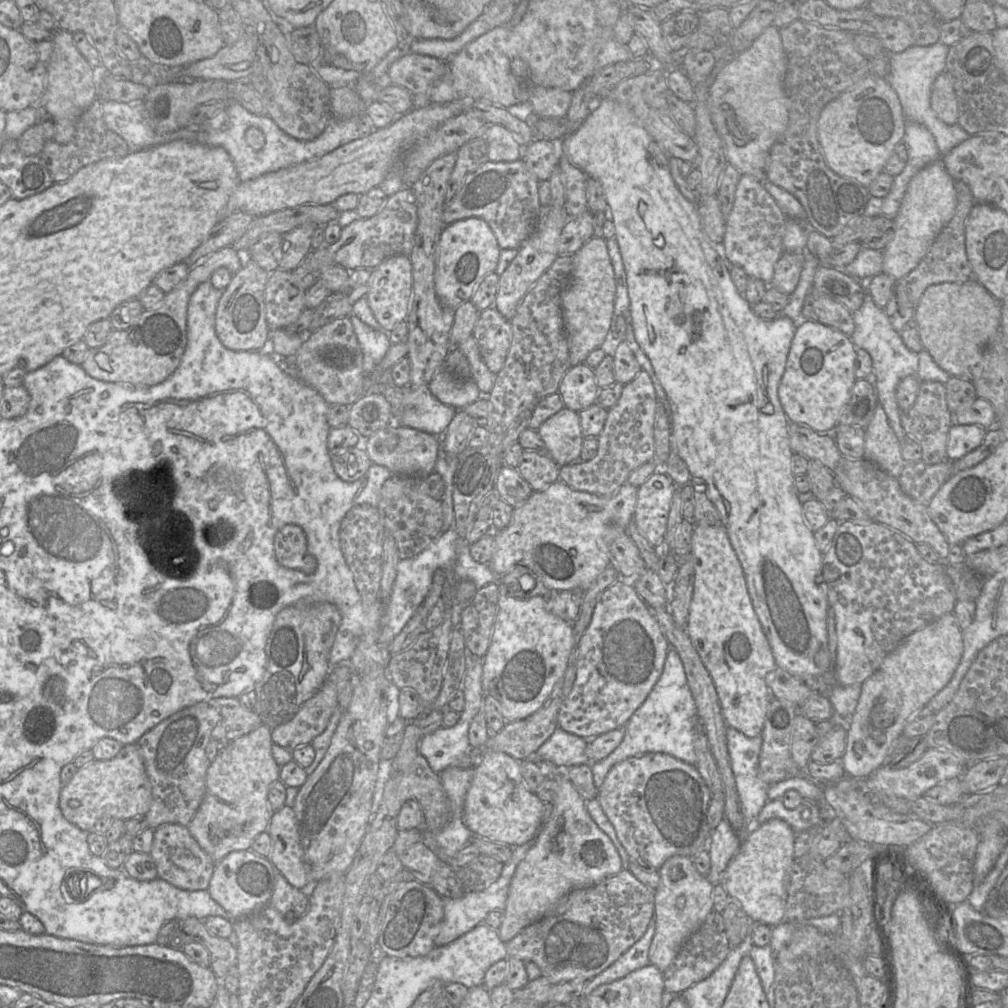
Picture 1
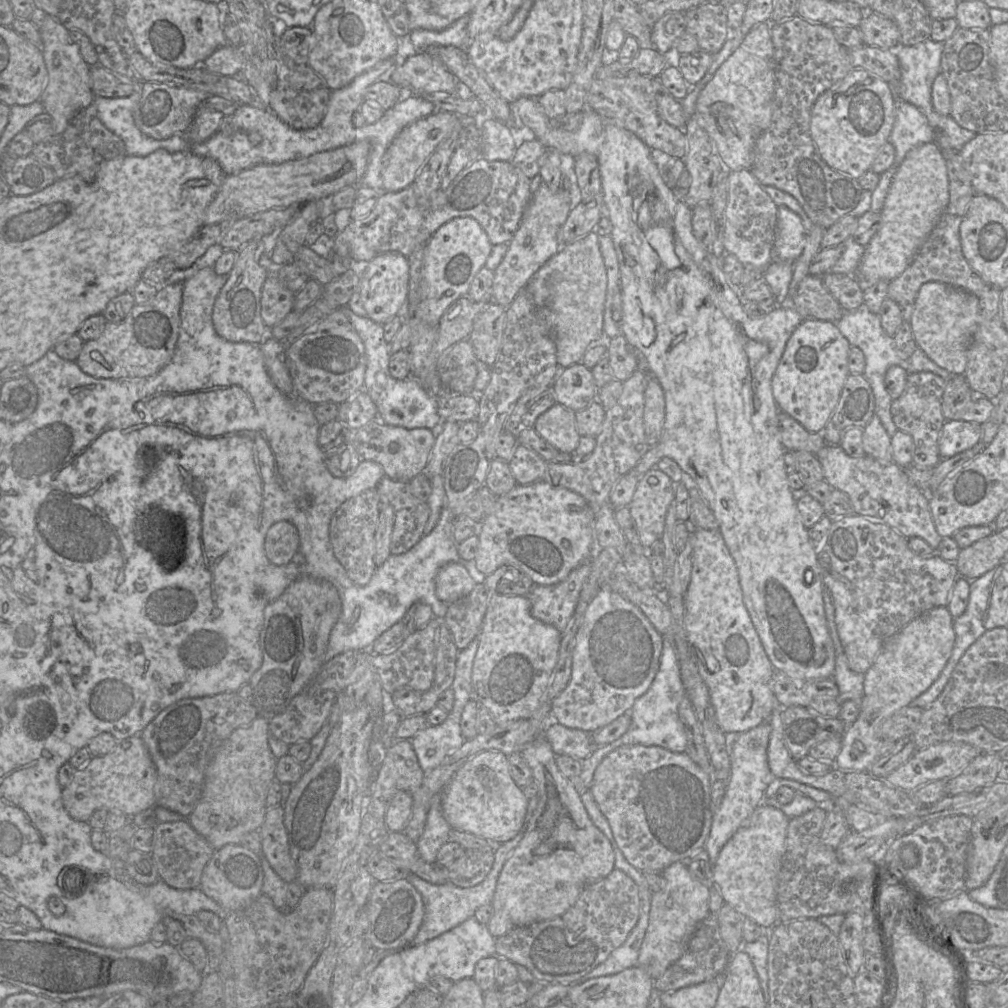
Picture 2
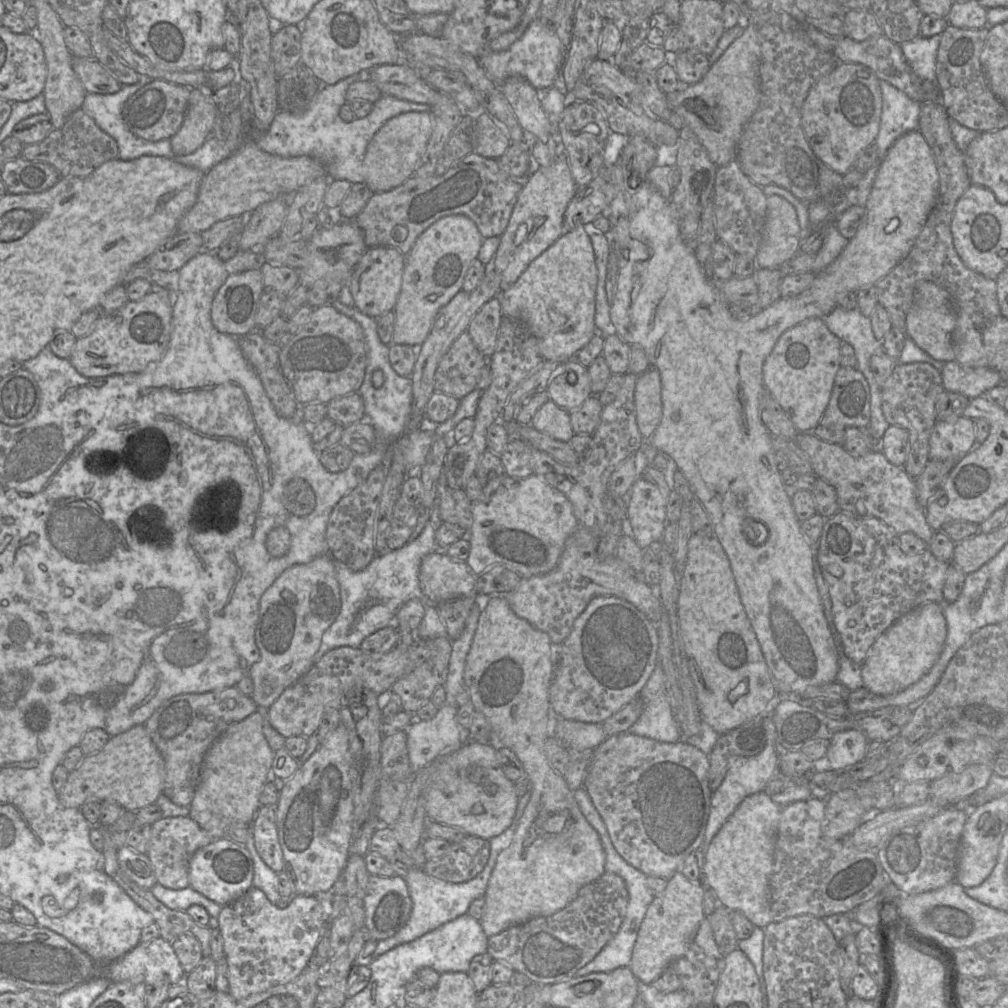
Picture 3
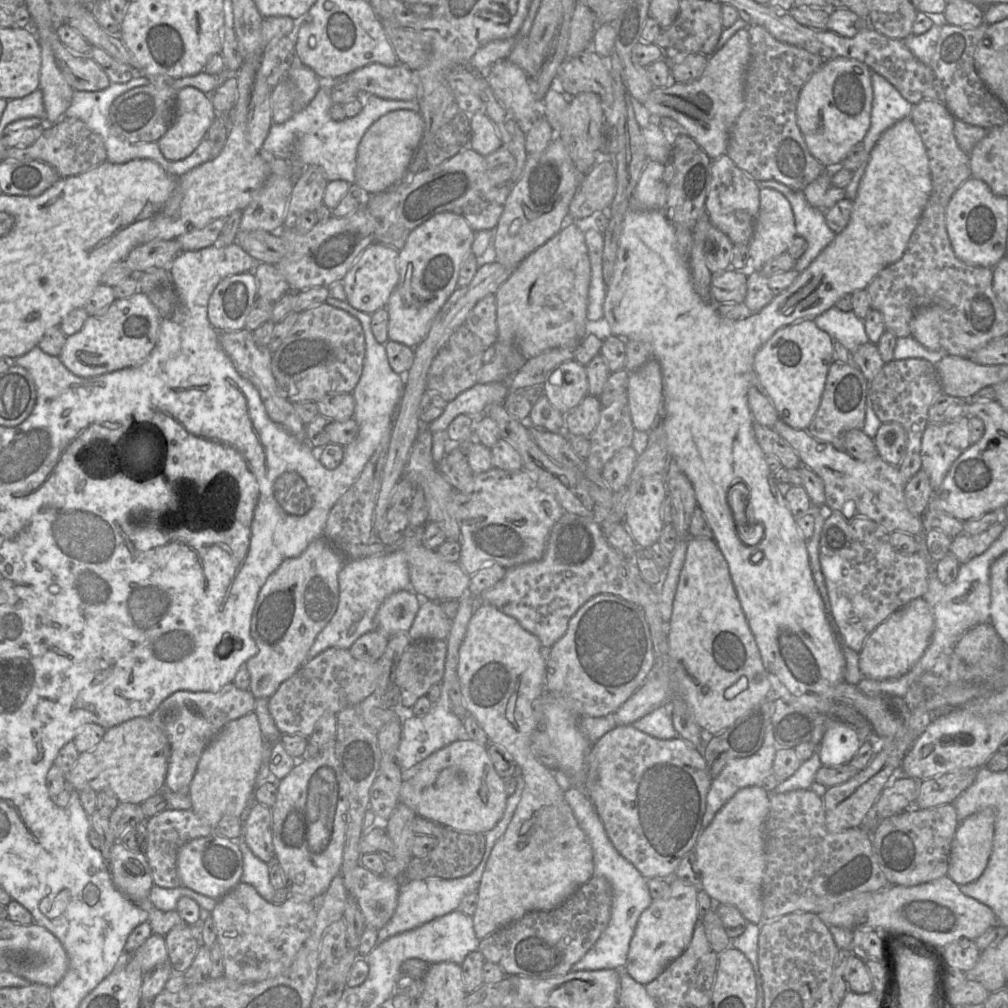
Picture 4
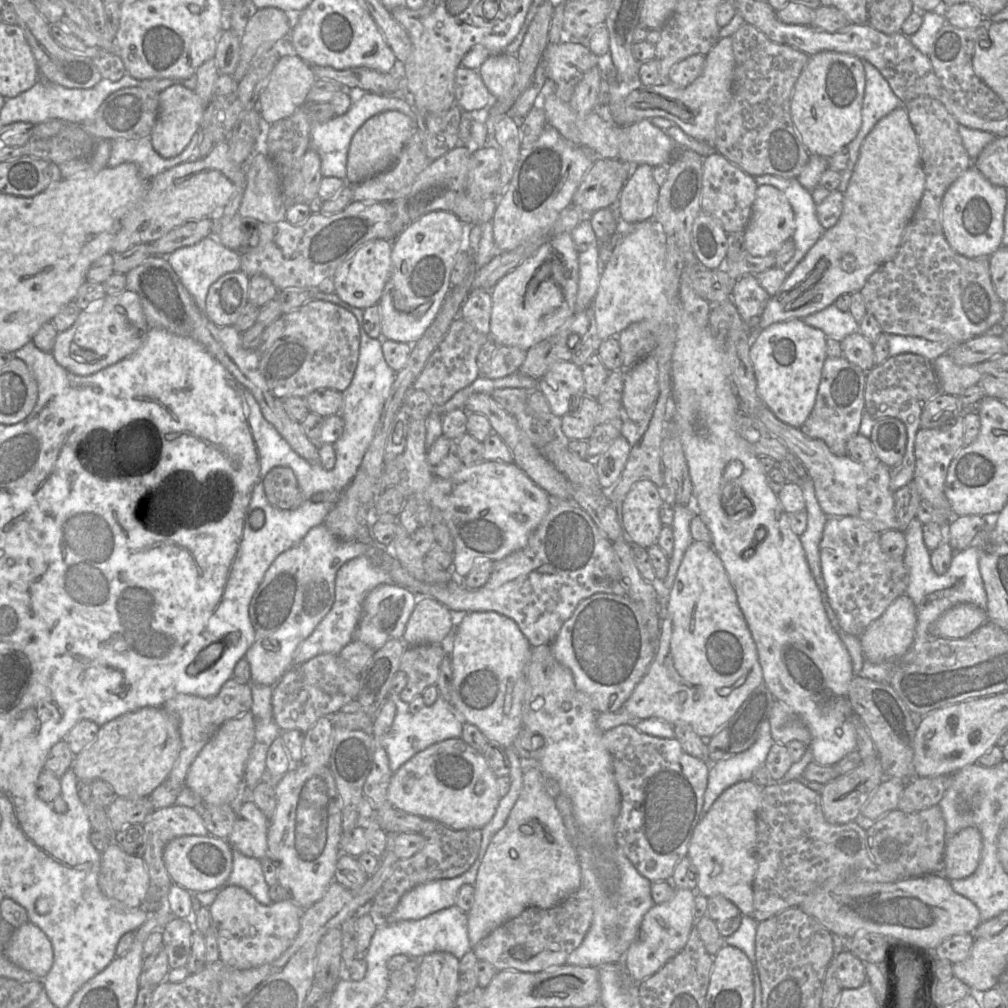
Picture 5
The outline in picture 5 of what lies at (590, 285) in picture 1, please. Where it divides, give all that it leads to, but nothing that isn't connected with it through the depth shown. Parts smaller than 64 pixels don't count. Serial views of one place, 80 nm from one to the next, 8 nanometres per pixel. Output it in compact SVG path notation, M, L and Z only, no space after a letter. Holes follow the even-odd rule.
M562 232L542 244L532 255L503 276L491 292L490 339L497 345L527 350L550 336L576 311L579 281L578 251L570 232Z

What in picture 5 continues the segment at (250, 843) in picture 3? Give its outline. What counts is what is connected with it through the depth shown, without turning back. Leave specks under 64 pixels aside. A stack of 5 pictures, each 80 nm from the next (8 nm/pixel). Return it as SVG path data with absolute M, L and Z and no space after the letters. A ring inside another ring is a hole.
M233 850L233 867L227 884L244 888L263 905L272 904L260 860L248 857L238 850Z

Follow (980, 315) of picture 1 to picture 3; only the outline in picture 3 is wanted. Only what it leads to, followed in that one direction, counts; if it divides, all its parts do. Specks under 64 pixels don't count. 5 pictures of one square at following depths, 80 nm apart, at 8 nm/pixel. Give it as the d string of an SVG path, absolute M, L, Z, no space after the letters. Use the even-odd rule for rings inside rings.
M918 281L914 288L912 305L906 317L906 335L929 356L938 361L955 360L952 333L956 325L956 311L947 290L932 281Z

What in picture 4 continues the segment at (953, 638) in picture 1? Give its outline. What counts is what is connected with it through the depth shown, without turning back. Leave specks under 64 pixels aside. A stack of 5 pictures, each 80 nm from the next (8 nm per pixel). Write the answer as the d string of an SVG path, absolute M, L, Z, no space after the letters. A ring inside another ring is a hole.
M923 598L911 600L878 625L859 652L863 677L884 680L907 673L922 657L930 644L935 628L932 607ZM838 719L832 720L817 746L822 766L834 767L848 764L862 743L852 727Z

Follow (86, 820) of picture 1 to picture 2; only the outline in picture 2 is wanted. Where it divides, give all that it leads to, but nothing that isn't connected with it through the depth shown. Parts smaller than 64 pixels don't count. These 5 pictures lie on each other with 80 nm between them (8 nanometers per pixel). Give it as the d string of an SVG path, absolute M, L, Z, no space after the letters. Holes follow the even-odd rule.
M140 734L117 741L115 749L102 756L93 756L82 768L76 769L70 783L62 788L62 802L65 810L75 820L88 822L94 811L105 809L117 811L127 817L155 806L155 785L157 771Z

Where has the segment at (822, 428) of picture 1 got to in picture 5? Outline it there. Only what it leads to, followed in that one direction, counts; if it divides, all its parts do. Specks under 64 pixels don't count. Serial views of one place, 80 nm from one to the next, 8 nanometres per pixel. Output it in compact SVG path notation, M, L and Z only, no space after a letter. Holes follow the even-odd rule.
M801 319L771 324L750 346L757 392L764 404L783 423L800 428L816 401L821 373L827 355L827 335Z

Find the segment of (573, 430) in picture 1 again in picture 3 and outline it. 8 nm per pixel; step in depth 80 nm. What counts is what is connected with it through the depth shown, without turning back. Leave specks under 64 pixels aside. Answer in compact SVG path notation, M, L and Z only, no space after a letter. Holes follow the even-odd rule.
M551 399L536 411L531 425L536 430L565 442L569 442L574 435L569 412L559 407Z

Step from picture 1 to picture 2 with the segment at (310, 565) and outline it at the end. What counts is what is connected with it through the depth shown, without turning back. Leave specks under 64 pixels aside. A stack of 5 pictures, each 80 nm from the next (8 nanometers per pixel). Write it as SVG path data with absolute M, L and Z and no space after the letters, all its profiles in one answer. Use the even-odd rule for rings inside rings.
M287 521L273 524L265 537L265 553L275 565L292 562L299 551L300 539L296 527Z

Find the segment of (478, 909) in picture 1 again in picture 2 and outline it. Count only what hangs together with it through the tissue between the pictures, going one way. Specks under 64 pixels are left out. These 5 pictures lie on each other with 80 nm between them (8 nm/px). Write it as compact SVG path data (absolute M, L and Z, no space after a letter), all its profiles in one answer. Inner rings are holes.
M522 832L509 841L496 845L494 849L494 862L490 872L481 883L473 887L460 888L451 883L436 885L423 880L415 874L405 875L404 877L408 879L422 896L425 906L423 922L413 940L413 945L419 945L440 936L463 923L468 918L473 917L475 911L480 906L491 905L500 871L513 850L517 847L521 838Z

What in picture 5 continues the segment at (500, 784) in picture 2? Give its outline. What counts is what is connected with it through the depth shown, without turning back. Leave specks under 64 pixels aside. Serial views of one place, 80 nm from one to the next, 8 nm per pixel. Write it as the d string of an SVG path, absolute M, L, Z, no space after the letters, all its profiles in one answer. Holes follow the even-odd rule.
M450 738L434 743L400 766L393 772L387 798L391 806L398 810L436 820L454 830L481 829L492 819L500 801L497 777L483 753L470 747L461 738Z

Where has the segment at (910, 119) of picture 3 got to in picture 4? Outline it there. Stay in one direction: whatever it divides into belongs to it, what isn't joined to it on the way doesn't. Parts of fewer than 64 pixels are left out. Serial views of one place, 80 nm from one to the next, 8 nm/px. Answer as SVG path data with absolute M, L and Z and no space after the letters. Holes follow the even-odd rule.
M872 71L873 101L870 128L862 140L864 150L869 153L885 130L899 120L910 117L912 104L880 74Z

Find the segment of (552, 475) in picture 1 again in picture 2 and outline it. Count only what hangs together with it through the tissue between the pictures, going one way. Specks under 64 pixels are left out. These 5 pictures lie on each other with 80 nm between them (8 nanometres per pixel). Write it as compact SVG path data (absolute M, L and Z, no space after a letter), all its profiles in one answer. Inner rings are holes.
M522 444L518 445L508 463L519 484L527 485L538 480L545 480L547 461Z

